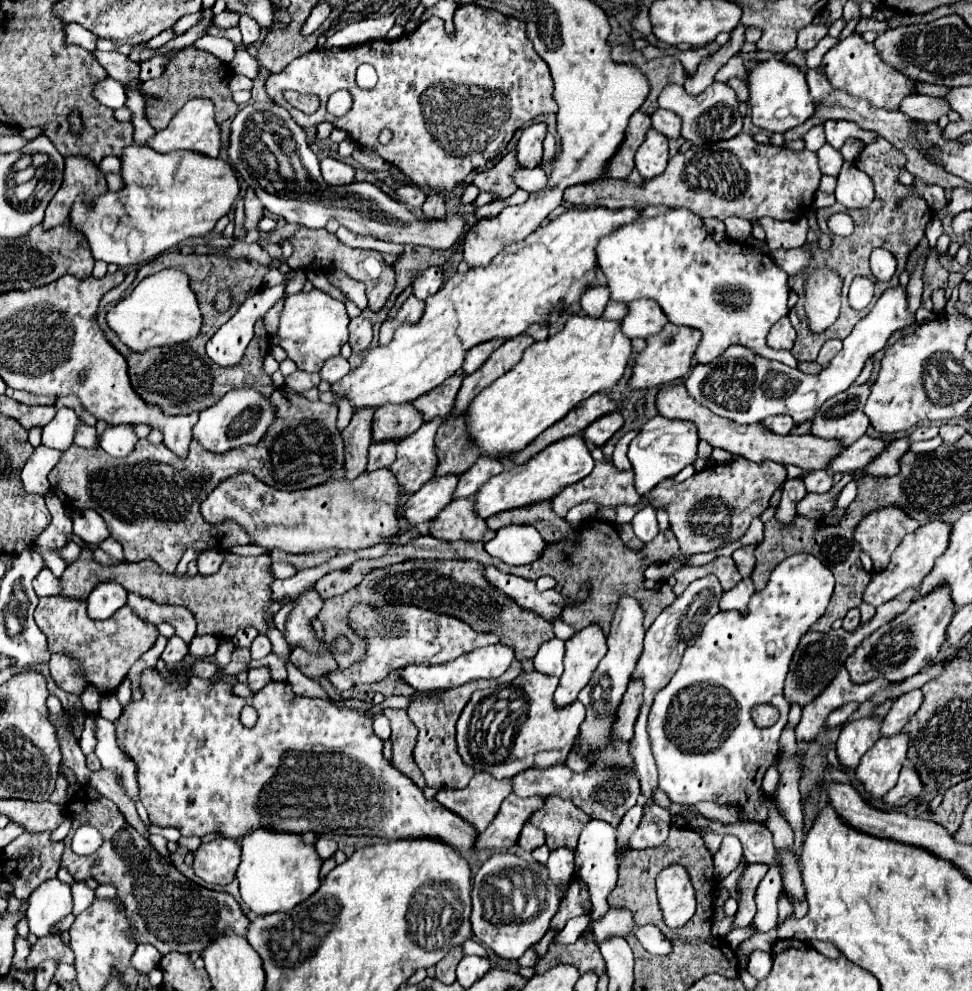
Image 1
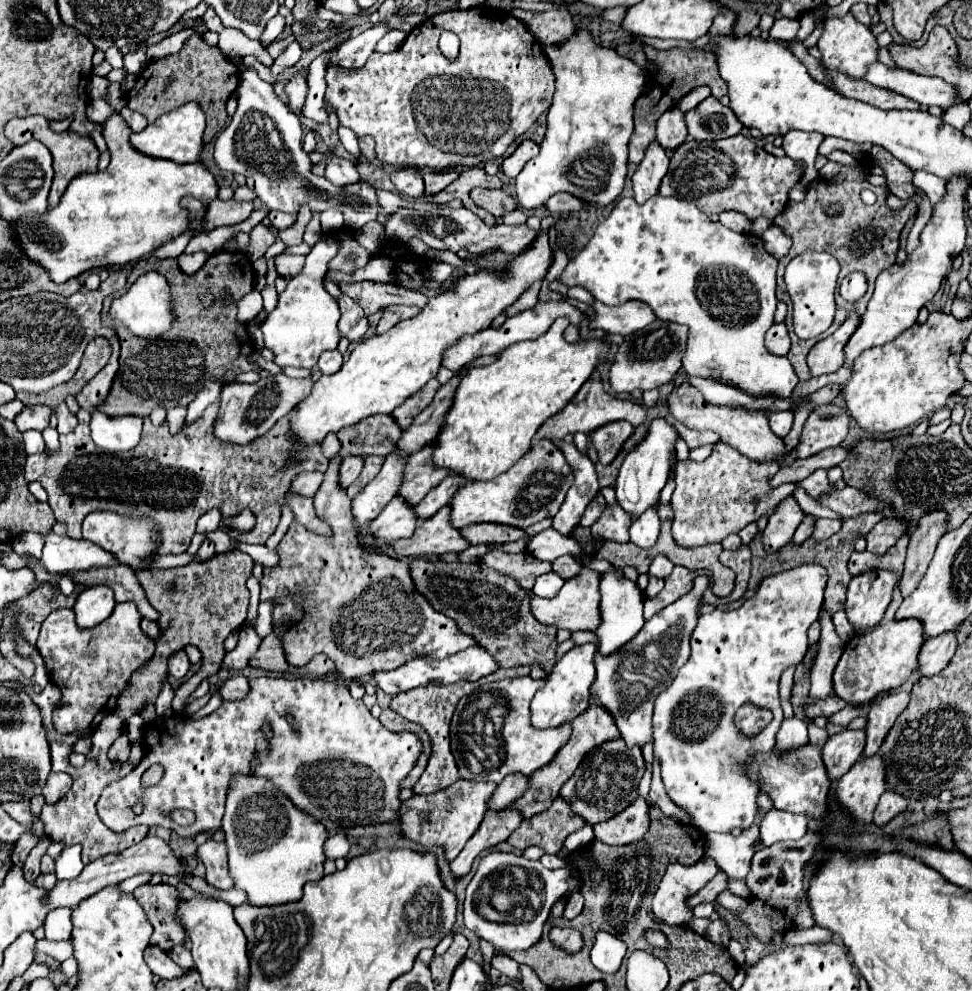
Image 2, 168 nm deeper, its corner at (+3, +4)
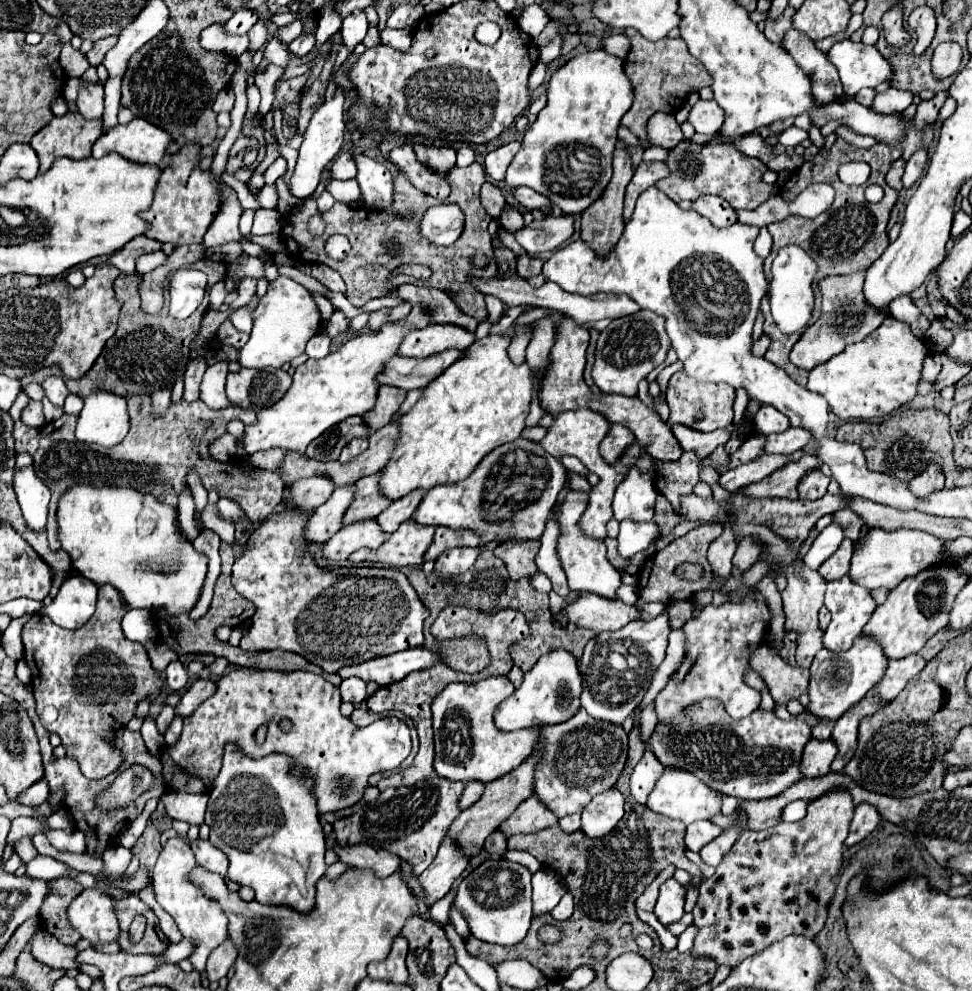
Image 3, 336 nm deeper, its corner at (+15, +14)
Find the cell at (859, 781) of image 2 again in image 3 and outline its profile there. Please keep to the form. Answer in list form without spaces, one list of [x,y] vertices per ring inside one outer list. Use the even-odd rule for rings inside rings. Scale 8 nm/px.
[[[833,790],[811,802],[809,814],[795,824],[781,822],[767,830],[743,832],[733,844],[733,850],[725,854],[715,874],[703,880],[699,886],[699,900],[693,908],[693,924],[699,928],[699,932],[695,936],[691,956],[713,958],[717,966],[729,966],[735,970],[745,958],[759,954],[785,936],[795,934],[815,938],[827,920],[827,908],[835,892],[833,878],[843,864],[843,842],[849,834],[853,810],[855,806],[851,796],[843,790]]]

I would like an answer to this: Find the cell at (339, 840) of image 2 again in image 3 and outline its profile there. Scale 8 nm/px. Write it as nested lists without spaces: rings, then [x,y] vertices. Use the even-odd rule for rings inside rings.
[[[357,844],[353,848],[335,846],[333,850],[337,852],[341,862],[349,864],[351,868],[373,870],[379,874],[379,878],[387,878],[387,874],[393,874],[393,870],[391,870],[393,862],[395,862],[395,866],[401,866],[401,864],[397,864],[397,860],[401,862],[401,858],[397,854],[391,854],[387,850],[375,850],[369,844]]]

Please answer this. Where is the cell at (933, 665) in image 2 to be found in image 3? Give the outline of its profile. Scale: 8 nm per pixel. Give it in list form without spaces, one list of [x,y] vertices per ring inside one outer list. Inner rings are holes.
[[[911,654],[901,660],[891,660],[881,682],[877,682],[877,698],[881,704],[889,704],[905,688],[905,684],[925,668],[925,660]]]

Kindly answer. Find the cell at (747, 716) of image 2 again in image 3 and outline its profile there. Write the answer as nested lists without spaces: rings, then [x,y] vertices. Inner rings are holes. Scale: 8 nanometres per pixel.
[[[705,698],[693,704],[685,714],[671,718],[669,722],[659,720],[649,738],[649,746],[655,758],[665,768],[673,766],[677,770],[689,770],[699,780],[703,780],[711,790],[717,790],[725,796],[735,796],[739,800],[765,800],[781,794],[793,782],[803,778],[799,772],[799,762],[801,762],[801,752],[809,740],[811,740],[811,728],[803,720],[797,718],[779,720],[773,712],[765,712],[761,708],[757,708],[747,718],[733,720],[725,712],[721,700]]]

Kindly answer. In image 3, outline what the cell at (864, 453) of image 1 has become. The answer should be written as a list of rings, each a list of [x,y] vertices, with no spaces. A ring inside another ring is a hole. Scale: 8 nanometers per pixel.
[[[797,450],[797,452],[791,454],[791,456],[781,456],[781,454],[769,456],[769,454],[763,454],[761,458],[755,458],[753,462],[741,464],[741,466],[737,466],[737,468],[725,472],[725,474],[719,478],[719,484],[721,484],[723,488],[727,488],[731,494],[735,494],[739,488],[763,480],[765,476],[773,474],[775,470],[779,470],[779,468],[785,466],[787,462],[799,460],[801,456],[803,456],[803,450]]]

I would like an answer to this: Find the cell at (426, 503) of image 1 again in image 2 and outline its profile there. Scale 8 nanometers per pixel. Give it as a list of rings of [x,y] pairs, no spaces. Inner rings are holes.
[[[395,496],[385,510],[371,522],[369,532],[379,540],[373,542],[381,546],[383,542],[391,544],[397,538],[409,538],[419,522],[419,516],[415,514],[415,506],[403,500],[401,496]]]

